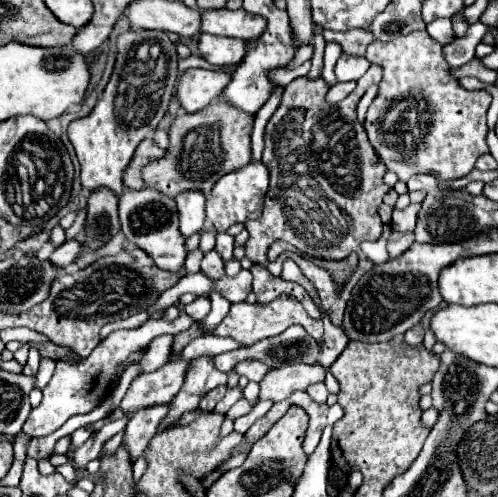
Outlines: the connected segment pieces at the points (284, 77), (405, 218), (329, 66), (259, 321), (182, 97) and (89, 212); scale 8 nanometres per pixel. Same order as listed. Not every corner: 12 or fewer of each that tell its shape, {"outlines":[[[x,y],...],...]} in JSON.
{"outlines":[[[311,59],[296,69],[277,68],[268,72],[275,84],[288,85],[306,76]],[[420,204],[392,214],[394,230],[414,230]],[[326,43],[322,78],[330,86],[338,82],[334,67],[342,47],[338,43]],[[283,295],[268,304],[232,304],[214,336],[242,344],[300,324],[322,342],[322,320]],[[192,68],[180,76],[178,100],[200,112],[222,94],[232,76]],[[92,192],[76,240],[98,250],[118,232],[118,196]]]}

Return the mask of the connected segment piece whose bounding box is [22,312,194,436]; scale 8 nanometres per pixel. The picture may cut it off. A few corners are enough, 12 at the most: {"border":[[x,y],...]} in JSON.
{"border":[[188,314],[116,330],[78,366],[58,362],[22,432],[48,436],[110,392],[116,368]]}

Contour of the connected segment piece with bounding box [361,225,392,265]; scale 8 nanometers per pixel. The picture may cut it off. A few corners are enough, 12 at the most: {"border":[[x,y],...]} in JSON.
{"border":[[385,225],[375,242],[364,241],[361,250],[375,265],[389,258],[386,244],[391,226]]}

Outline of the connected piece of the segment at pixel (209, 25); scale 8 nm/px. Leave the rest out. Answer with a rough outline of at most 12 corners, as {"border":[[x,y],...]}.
{"border":[[246,10],[202,12],[202,32],[256,40],[266,20]]}

